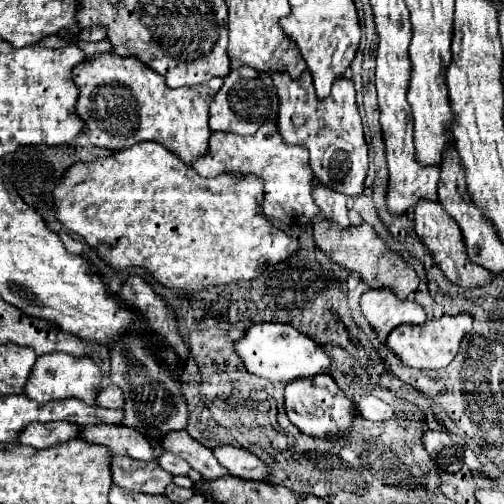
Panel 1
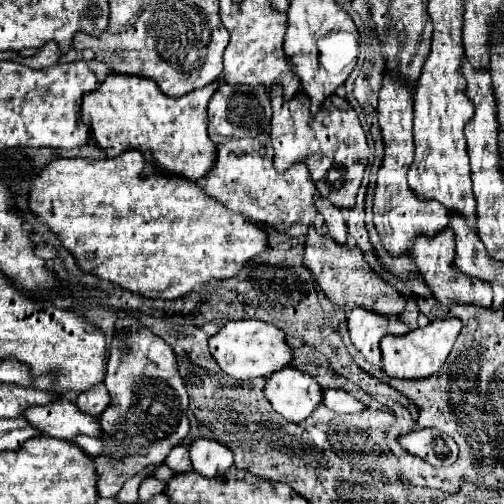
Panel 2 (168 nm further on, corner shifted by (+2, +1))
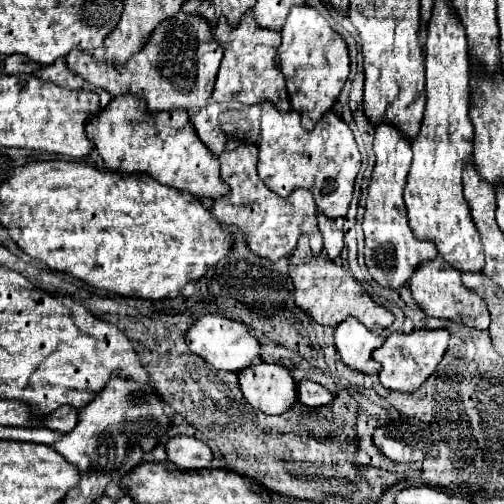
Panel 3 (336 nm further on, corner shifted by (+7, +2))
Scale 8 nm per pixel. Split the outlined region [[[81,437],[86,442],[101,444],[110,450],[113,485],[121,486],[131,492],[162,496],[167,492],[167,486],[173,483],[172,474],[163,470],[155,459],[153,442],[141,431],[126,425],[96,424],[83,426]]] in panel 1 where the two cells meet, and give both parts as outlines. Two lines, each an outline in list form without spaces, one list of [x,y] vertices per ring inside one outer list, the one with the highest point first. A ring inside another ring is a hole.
[[[96,424],[83,426],[81,437],[86,442],[101,444],[111,453],[135,460],[155,460],[153,442],[141,431],[126,425]]]
[[[111,453],[113,485],[131,492],[162,496],[167,486],[173,483],[170,472],[163,470],[155,460],[135,460],[129,456]]]

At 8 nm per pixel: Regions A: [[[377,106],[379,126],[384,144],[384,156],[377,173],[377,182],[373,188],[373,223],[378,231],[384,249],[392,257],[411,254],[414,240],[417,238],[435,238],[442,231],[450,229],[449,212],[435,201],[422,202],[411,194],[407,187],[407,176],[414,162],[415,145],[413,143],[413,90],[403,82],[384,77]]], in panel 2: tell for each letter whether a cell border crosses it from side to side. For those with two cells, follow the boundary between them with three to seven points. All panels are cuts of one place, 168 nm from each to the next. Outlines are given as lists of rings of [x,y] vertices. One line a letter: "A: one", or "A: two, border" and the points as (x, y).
A: one

